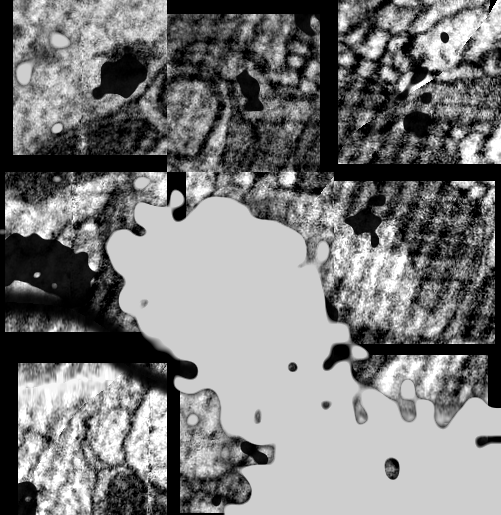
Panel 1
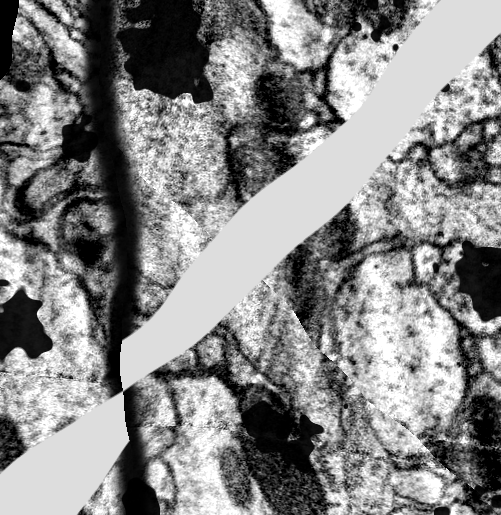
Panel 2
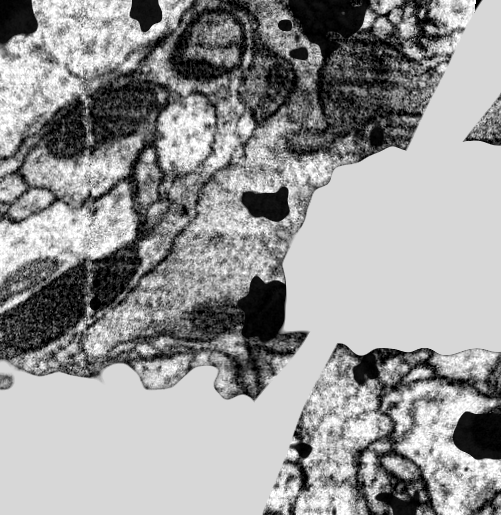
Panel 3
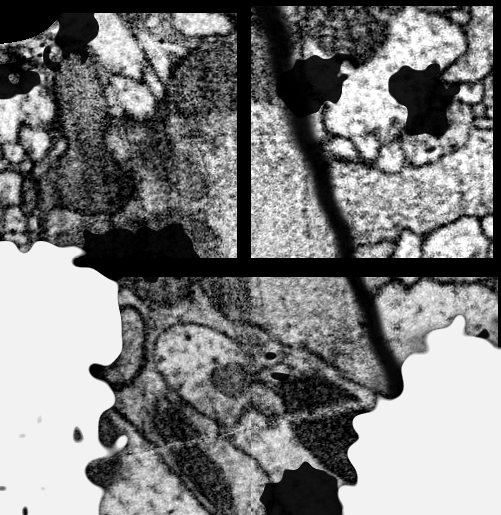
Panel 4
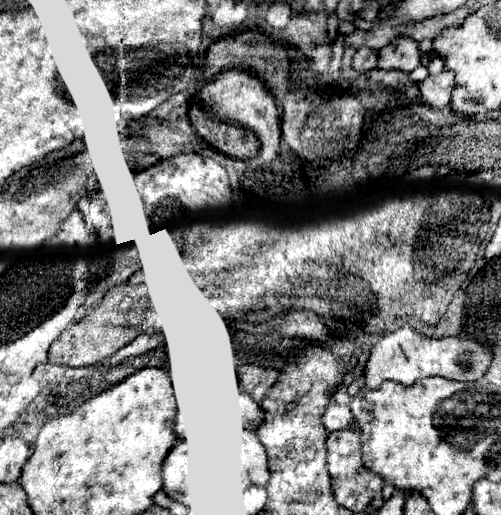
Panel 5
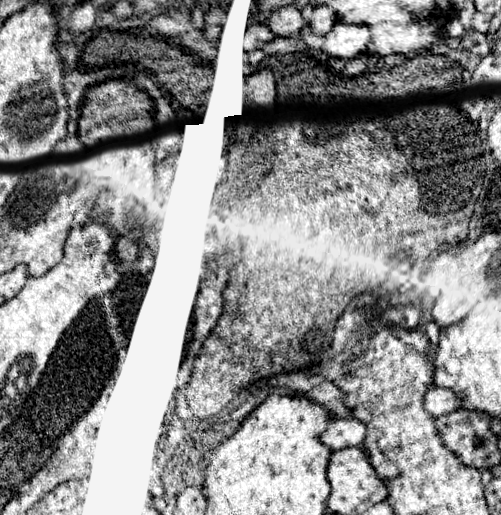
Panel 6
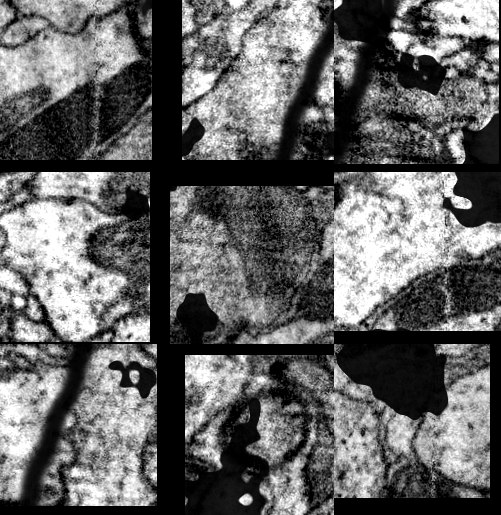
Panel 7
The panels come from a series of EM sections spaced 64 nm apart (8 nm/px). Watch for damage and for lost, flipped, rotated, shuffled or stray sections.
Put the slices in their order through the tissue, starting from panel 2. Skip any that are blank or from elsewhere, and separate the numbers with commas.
2, 3, 7, 1, 6, 4, 5

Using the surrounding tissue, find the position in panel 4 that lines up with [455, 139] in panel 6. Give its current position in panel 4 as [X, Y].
[190, 65]

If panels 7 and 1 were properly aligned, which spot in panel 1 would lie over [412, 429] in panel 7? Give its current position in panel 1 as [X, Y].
[127, 429]

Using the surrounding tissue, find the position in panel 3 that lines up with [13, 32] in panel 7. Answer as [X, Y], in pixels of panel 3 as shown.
[14, 209]

